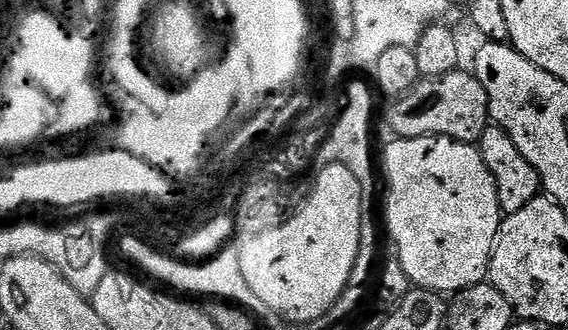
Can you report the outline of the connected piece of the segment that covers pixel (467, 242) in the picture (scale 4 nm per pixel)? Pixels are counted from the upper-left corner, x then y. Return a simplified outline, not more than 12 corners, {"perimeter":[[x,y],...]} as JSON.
{"perimeter":[[477,144],[380,153],[411,286],[483,284],[504,216]]}

